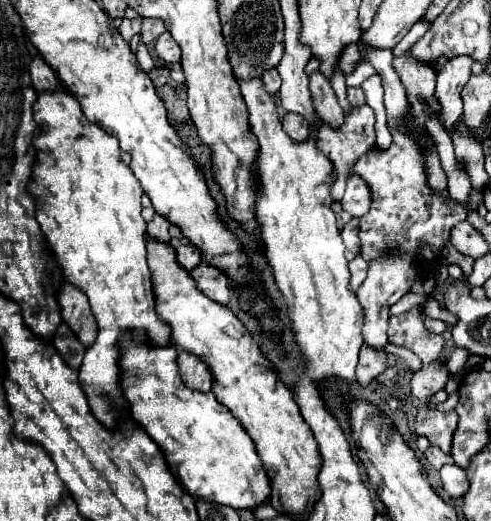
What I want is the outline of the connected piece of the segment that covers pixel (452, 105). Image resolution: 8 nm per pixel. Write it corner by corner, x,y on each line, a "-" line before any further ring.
451,57
443,69
439,69
437,75
437,89
435,97
441,103
441,123
445,127
451,127
455,121
463,115
463,103
461,103
461,89
469,81
471,75
471,57

